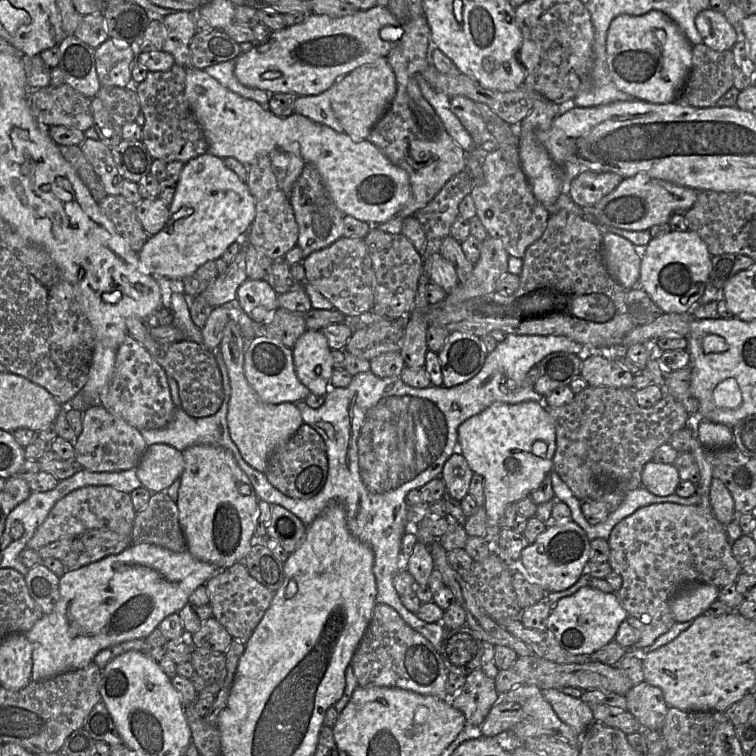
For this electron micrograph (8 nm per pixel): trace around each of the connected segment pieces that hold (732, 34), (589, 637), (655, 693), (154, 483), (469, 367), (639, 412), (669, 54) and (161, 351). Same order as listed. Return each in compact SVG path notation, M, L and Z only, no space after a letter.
M707 8L695 19L695 25L702 37L702 44L712 50L722 52L732 50L739 35L723 13Z
M585 586L554 604L547 619L547 628L566 651L575 655L592 655L615 639L619 626L626 618L627 612L617 592L605 593Z
M641 682L626 694L627 710L630 711L645 730L661 731L669 709L659 687Z
M154 444L144 452L136 474L151 493L166 491L180 478L185 467L183 452L169 445Z
M453 331L437 353L443 386L454 387L473 378L488 355L480 337L470 332Z
M588 387L575 394L569 404L547 407L547 411L556 433L553 471L581 502L599 500L603 495L604 479L612 480L623 493L641 487L642 470L652 460L655 450L669 443L676 431L690 426L694 419L683 404L669 393L665 393L654 406L643 408L635 399L634 389L614 387Z
M651 10L638 16L619 15L612 20L606 39L606 55L610 75L621 91L637 100L653 104L678 102L691 71L692 47L693 45L679 26L661 11Z
M130 317L126 321L128 335L145 348L154 360L164 368L168 377L178 384L181 407L187 415L204 418L214 415L224 400L222 375L213 352L202 345L183 340L177 343L161 344L150 334L150 319Z

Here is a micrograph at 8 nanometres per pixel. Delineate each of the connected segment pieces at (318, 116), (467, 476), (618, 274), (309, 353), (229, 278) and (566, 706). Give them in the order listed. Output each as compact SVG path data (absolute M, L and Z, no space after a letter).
M336 82L328 90L318 95L298 96L295 100L294 112L314 122L326 125L338 133L343 133L343 127L331 106L331 100L335 90Z
M454 453L444 464L440 478L446 491L456 500L461 501L467 494L474 472L461 453Z
M604 233L603 256L609 274L625 290L638 285L641 256L633 243L622 236Z
M306 330L297 340L293 351L295 373L310 392L326 396L334 368L332 349L322 331Z
M241 245L239 253L227 270L219 275L200 296L212 307L228 307L231 302L236 301L238 288L247 279L245 245Z
M542 689L544 698L551 704L557 716L570 725L579 735L594 722L590 705L581 697L574 697L561 692L559 689Z

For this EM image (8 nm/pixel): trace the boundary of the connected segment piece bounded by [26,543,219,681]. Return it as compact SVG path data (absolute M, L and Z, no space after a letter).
M131 544L118 554L65 571L59 580L60 599L54 611L43 617L26 633L33 644L32 681L41 681L58 674L86 667L98 652L117 644L146 639L164 618L178 613L187 603L190 594L217 573L215 565L198 560L188 550L172 552L153 544Z

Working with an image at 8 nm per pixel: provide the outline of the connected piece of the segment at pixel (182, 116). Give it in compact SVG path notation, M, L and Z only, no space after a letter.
M174 64L167 71L149 71L146 78L135 85L144 115L141 141L153 159L166 164L172 161L187 163L208 153L208 142L185 97L186 69Z

